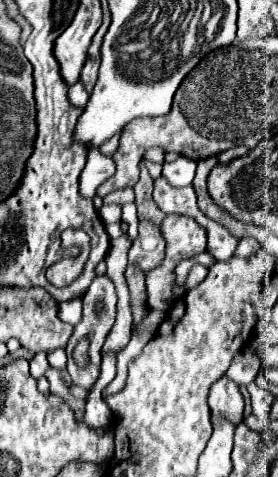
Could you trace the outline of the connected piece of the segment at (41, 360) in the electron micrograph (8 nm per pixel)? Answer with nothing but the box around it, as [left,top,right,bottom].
[30,353,50,379]

